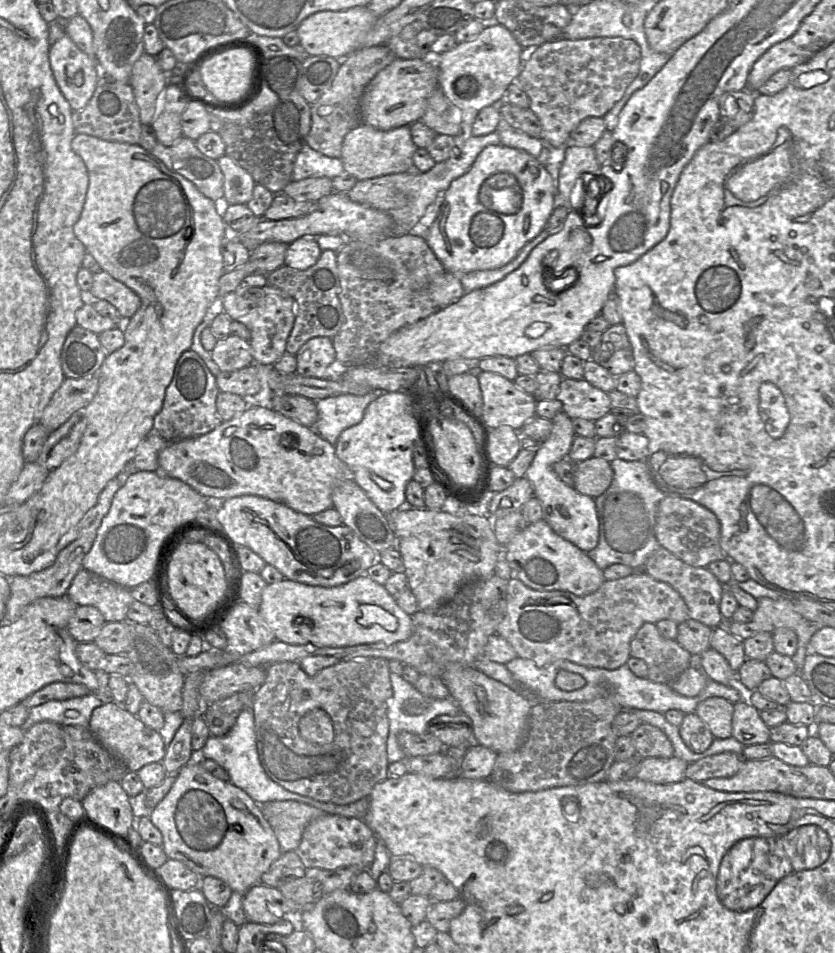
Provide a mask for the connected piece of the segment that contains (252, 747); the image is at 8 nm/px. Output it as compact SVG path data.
M244 708L237 717L237 720L231 730L225 736L210 736L203 747L202 752L204 758L212 759L220 764L229 773L230 782L242 789L257 803L278 800L294 800L318 807L327 813L358 819L363 819L369 810L369 797L363 797L351 804L335 805L333 803L320 802L307 796L290 792L271 780L259 760L256 745L253 708Z

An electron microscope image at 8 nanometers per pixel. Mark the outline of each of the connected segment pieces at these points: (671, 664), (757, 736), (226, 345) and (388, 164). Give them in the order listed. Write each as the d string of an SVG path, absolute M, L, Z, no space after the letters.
M645 623L631 640L630 656L646 663L649 680L670 684L689 668L691 654L675 639L664 638L654 623Z
M746 698L734 704L732 736L744 746L770 742L770 728Z
M235 335L218 340L211 354L223 372L240 370L254 363L250 343Z
M360 124L345 136L340 159L344 170L360 181L404 173L415 168L413 154L417 148L412 140L409 125L391 130L379 130L366 124Z

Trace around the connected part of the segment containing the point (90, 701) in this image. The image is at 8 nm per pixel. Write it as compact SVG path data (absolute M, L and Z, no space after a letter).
M94 694L67 700L51 700L29 709L21 728L26 731L35 723L51 721L59 725L79 725L89 727L92 712L105 703Z

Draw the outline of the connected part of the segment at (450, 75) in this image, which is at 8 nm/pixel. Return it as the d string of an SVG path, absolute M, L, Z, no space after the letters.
M501 24L484 28L472 41L457 43L456 46L435 56L438 67L438 87L448 100L461 111L461 139L472 135L472 125L478 112L506 94L509 85L516 81L521 67L522 46L511 32Z

